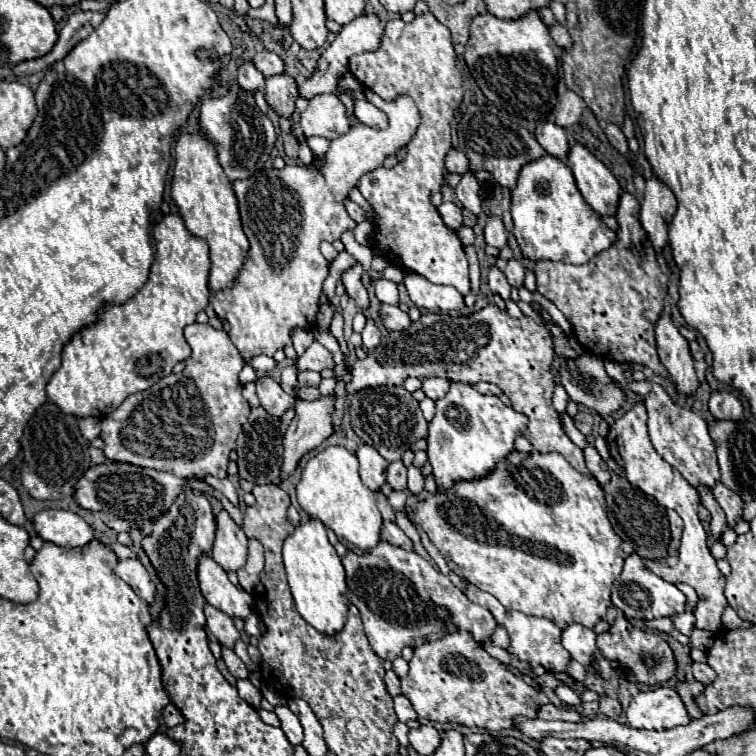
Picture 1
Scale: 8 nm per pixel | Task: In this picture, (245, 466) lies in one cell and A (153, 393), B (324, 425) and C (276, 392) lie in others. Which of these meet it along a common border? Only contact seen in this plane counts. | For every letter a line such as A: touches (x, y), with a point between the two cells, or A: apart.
A: touches (241, 429)
B: touches (281, 457)
C: touches (269, 413)

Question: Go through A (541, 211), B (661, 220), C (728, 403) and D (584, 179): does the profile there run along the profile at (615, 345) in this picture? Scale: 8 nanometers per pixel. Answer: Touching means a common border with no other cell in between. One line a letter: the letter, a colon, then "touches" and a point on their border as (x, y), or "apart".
A: touches (581, 263)
B: touches (644, 229)
C: apart
D: touches (618, 203)

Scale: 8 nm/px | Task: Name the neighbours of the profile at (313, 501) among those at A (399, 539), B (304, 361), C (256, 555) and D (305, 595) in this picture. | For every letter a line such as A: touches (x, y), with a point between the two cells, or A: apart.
A: touches (380, 531)
B: apart
C: apart
D: touches (320, 521)

